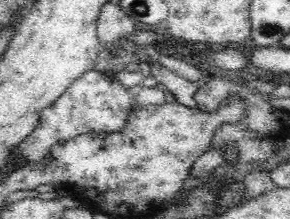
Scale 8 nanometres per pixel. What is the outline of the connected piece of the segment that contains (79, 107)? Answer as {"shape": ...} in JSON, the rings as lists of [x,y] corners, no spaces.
{"shape":[[[87,71],[42,112],[35,129],[17,147],[21,151],[21,157],[28,163],[39,163],[51,151],[51,147],[65,143],[77,135],[89,131],[121,131],[127,125],[131,113],[139,107],[137,93],[143,88],[139,84],[127,89],[115,76],[101,71]]]}

